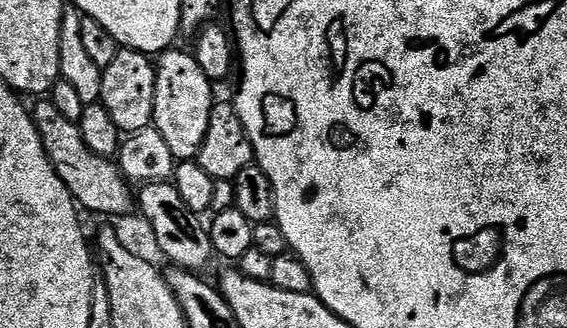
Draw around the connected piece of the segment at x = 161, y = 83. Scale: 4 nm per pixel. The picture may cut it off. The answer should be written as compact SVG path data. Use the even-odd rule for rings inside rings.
M172 47L157 57L155 67L157 75L157 91L153 103L155 116L153 127L169 143L169 151L176 162L194 161L199 156L205 143L205 135L209 131L209 119L217 97L213 83L201 71L201 63L197 63L194 52L182 53L179 47Z

